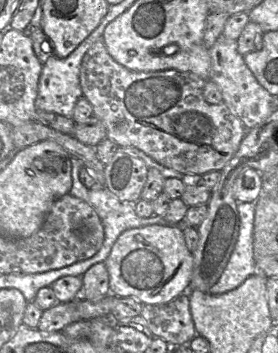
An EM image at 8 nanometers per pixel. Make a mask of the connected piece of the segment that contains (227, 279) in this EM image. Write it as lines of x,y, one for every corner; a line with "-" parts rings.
238,202
239,235
234,250
219,280
209,290
219,295
239,287
248,277
257,273
254,259
255,202

